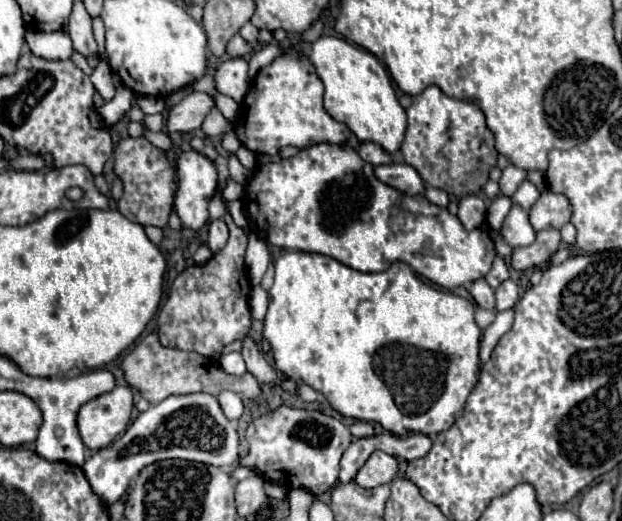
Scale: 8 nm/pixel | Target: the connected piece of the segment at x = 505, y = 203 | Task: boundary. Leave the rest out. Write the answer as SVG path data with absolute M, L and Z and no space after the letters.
M499 195L491 201L489 209L487 209L487 217L485 217L485 223L489 227L489 231L499 231L507 213L511 209L511 199L505 197L505 195Z

